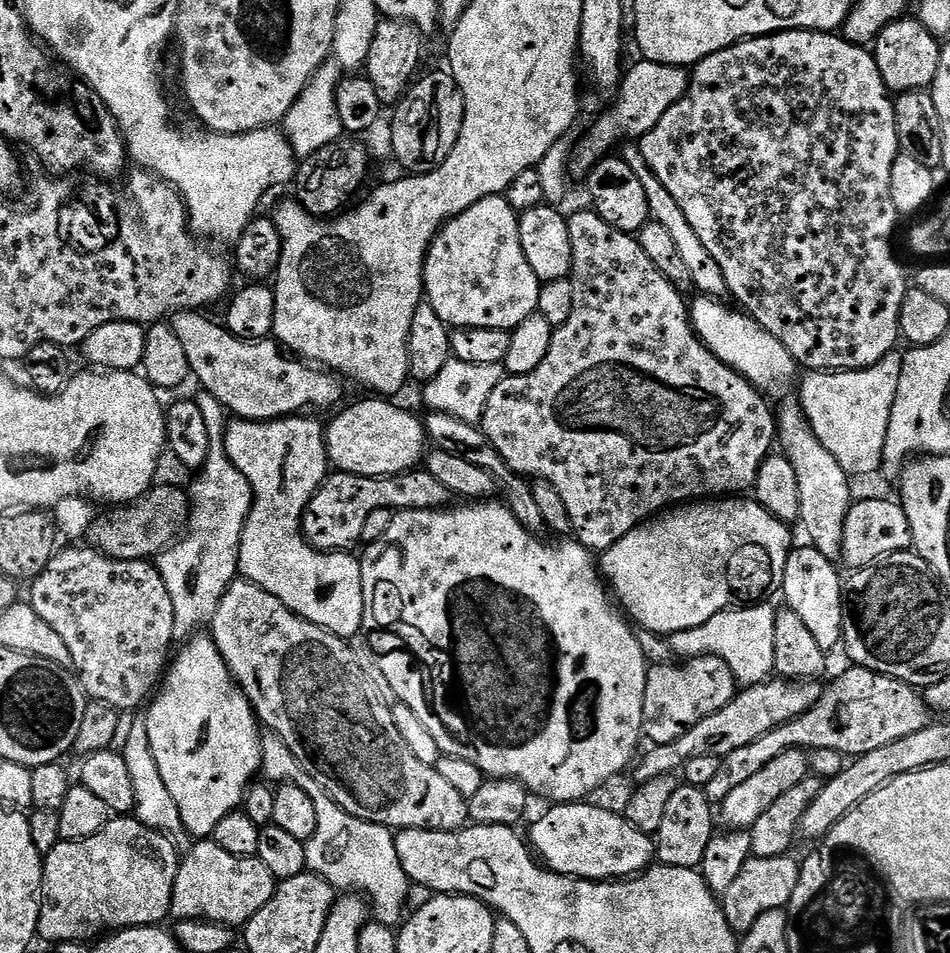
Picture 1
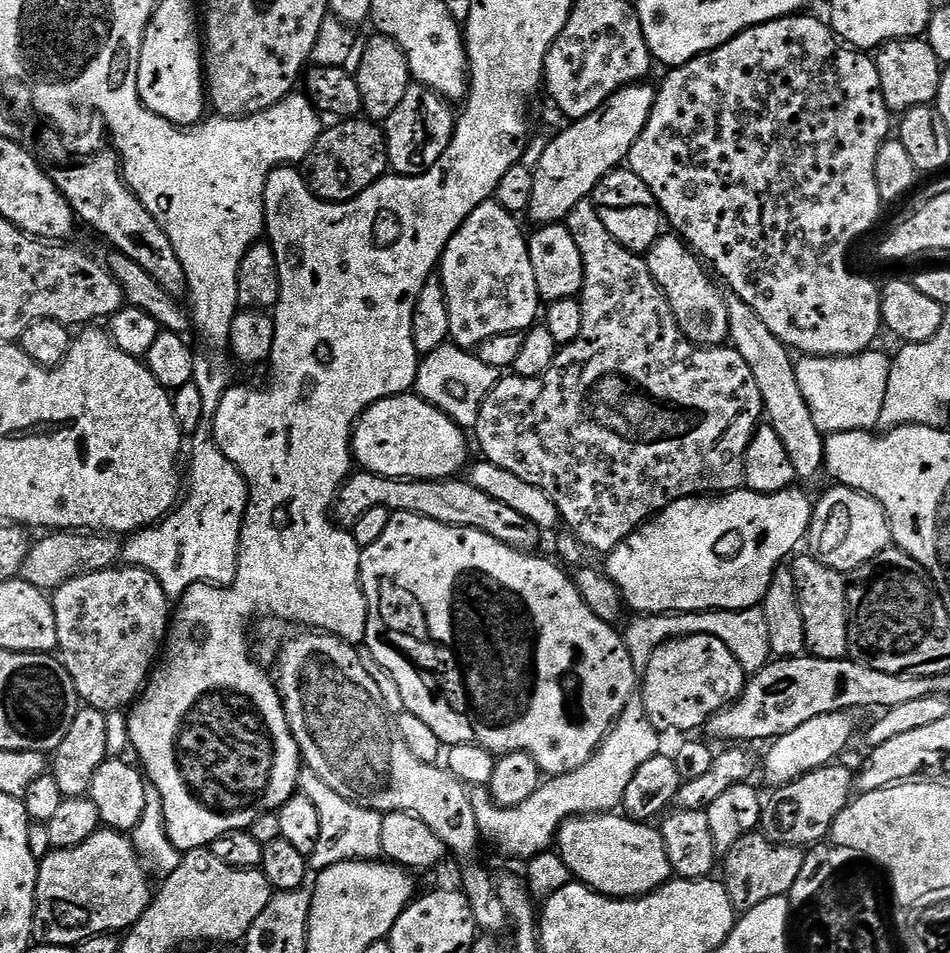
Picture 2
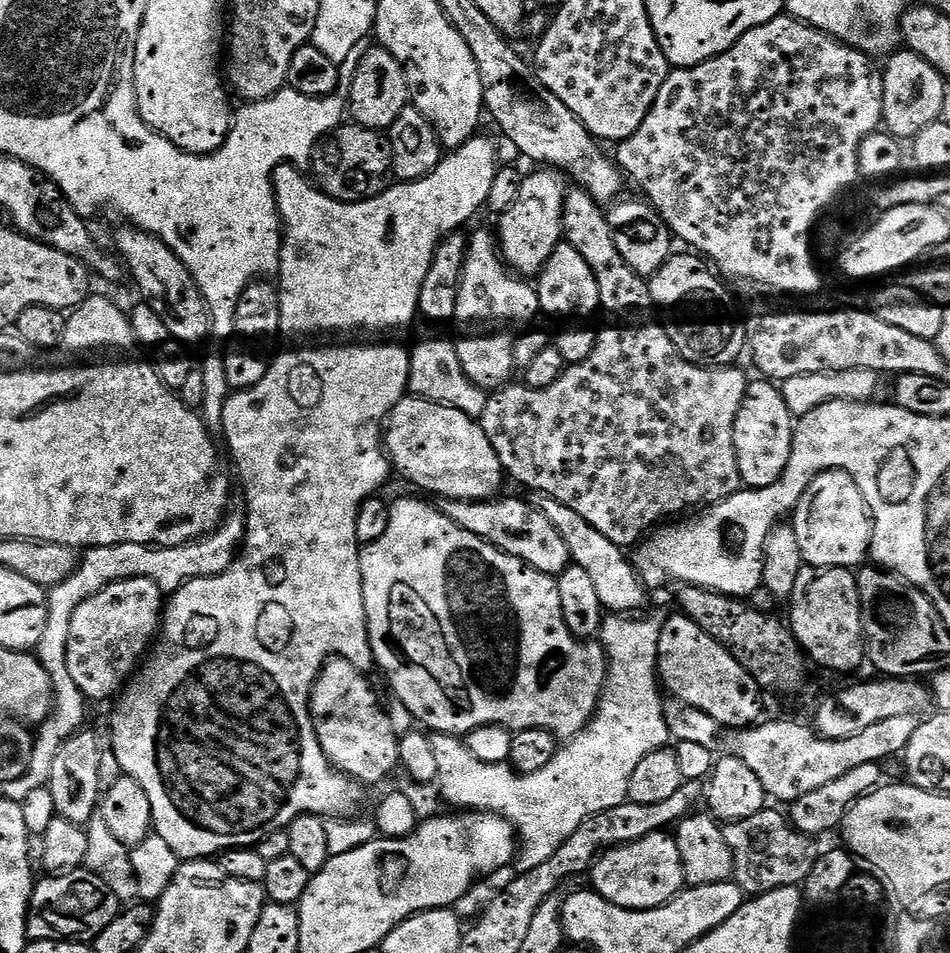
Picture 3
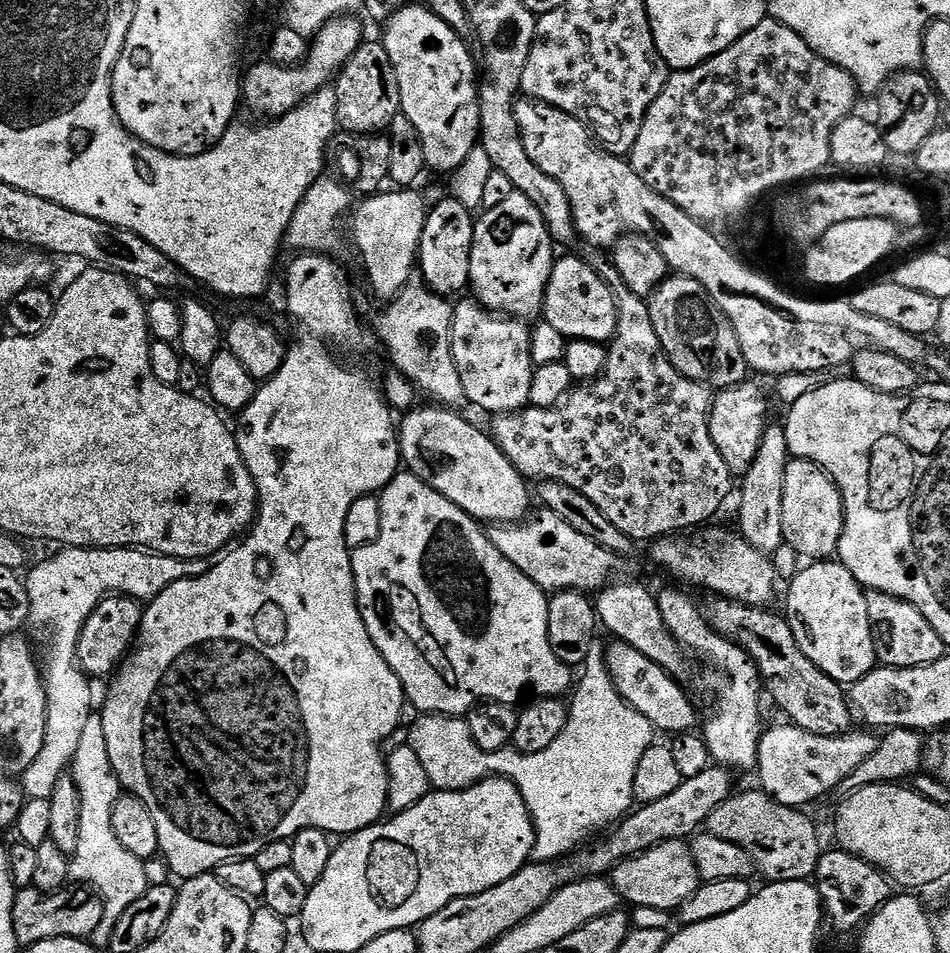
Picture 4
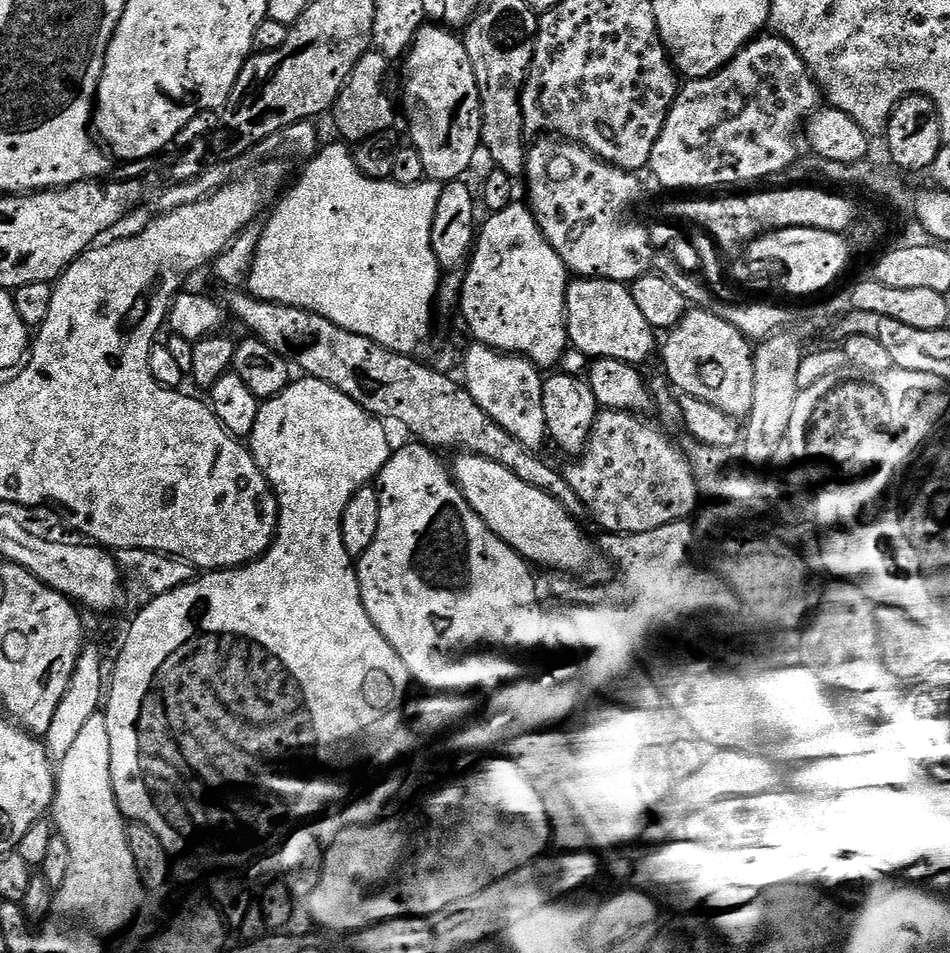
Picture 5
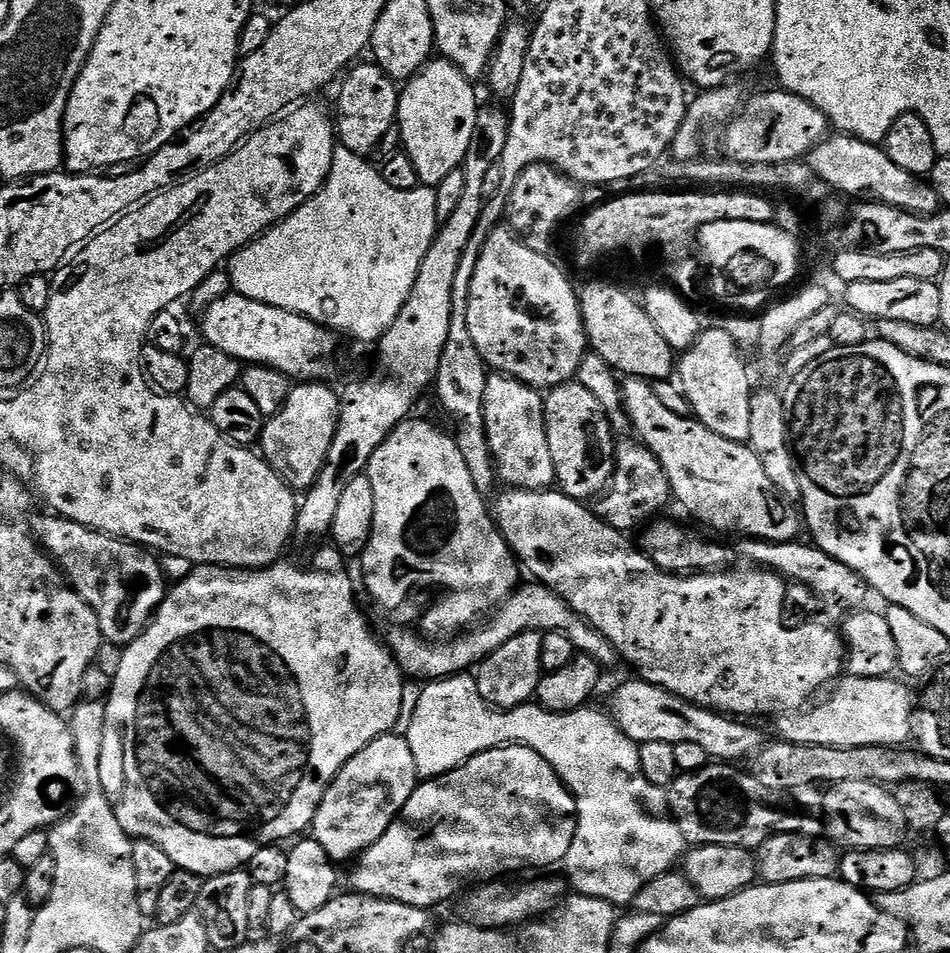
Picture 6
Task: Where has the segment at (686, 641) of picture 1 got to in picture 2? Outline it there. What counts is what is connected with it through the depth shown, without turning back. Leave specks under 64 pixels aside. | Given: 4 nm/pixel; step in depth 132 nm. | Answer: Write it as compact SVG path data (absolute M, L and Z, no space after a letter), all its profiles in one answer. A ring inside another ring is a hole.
M763 607L744 608L740 612L673 612L671 614L636 614L631 617L628 629L623 629L624 644L628 648L630 658L637 670L643 670L654 650L667 640L677 640L683 636L706 634L726 642L730 646L730 654L738 658L745 673L755 674L769 663L772 656L770 646L770 630L766 630L766 614Z

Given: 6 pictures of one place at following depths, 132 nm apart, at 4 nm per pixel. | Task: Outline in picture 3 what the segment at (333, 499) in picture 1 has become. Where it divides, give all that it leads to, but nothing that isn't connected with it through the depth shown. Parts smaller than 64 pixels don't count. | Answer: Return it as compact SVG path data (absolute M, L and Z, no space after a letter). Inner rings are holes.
M441 499L438 507L446 514L446 518L450 518L450 522L462 526L462 530L470 530L470 534L474 534L485 540L487 544L493 544L498 550L526 562L534 570L545 572L548 576L559 577L560 573L568 567L570 557L562 534L558 534L558 530L554 530L550 518L546 518L546 514L542 514L539 508L528 503L527 499L500 499Z

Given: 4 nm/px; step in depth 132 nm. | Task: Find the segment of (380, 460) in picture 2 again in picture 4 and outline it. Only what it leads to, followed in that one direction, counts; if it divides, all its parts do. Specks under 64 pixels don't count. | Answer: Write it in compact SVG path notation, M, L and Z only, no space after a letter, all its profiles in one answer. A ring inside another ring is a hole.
M416 406L398 428L400 455L407 471L430 485L438 494L450 498L477 522L515 524L527 517L529 481L510 463L487 431L475 428L459 416L459 411L444 406L420 408Z

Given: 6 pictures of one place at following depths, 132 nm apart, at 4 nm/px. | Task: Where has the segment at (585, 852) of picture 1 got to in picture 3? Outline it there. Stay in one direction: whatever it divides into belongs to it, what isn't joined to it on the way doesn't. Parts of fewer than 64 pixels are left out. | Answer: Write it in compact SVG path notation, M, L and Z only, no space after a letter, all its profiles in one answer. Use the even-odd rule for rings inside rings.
M667 831L655 832L646 838L638 838L638 842L603 852L591 867L591 876L591 887L606 898L606 902L630 910L660 908L686 887L676 837Z

